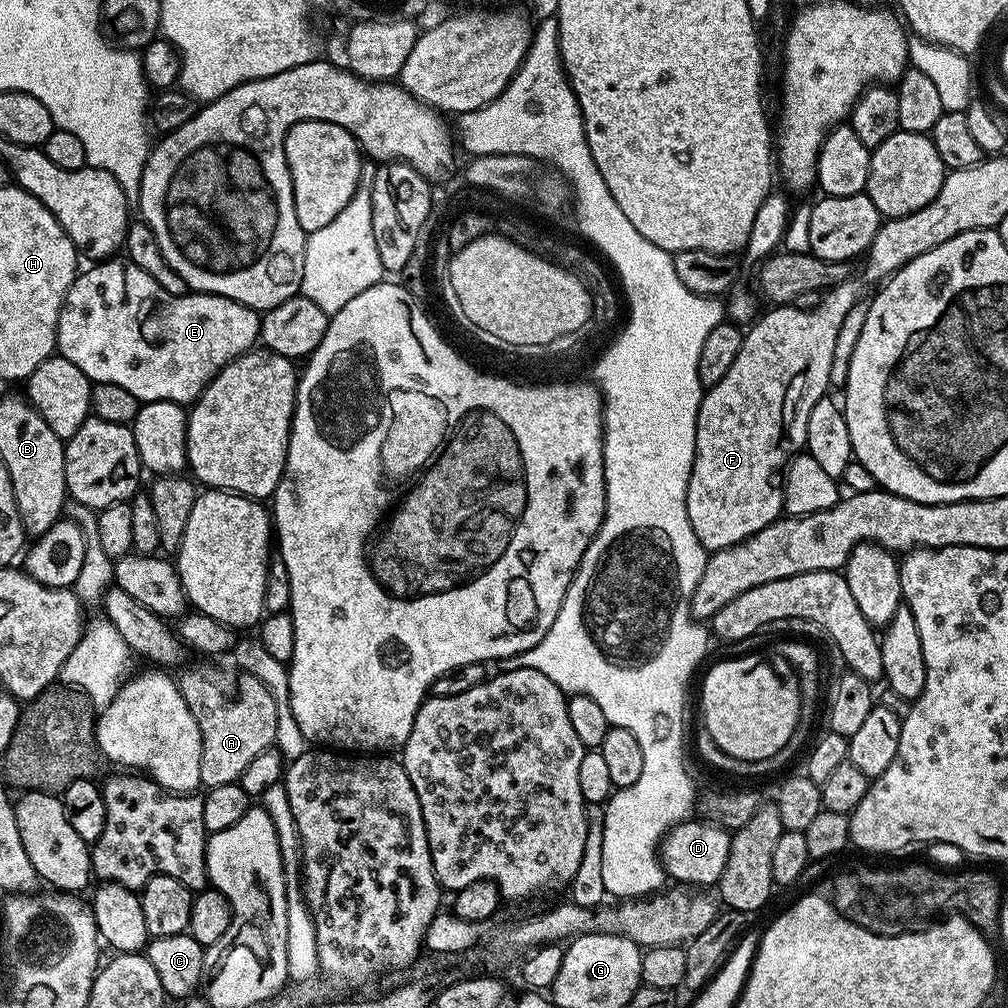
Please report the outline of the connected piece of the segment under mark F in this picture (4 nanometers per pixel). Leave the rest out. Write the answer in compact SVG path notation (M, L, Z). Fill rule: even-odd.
M849 278L835 284L833 288L827 289L819 297L820 304L812 309L796 308L800 306L772 306L744 332L742 350L738 350L738 358L726 370L726 378L718 382L713 388L707 389L704 399L700 402L698 410L698 422L696 423L696 453L692 463L692 473L688 479L686 490L686 510L690 518L690 526L694 526L694 534L698 534L698 542L702 542L705 552L711 554L723 548L734 546L758 534L766 526L770 526L775 520L781 519L784 509L784 491L782 485L785 483L786 465L801 451L806 442L806 422L810 419L810 410L814 410L814 402L818 402L829 391L828 383L832 380L832 363L836 360L836 339L840 336L840 327L848 320L848 315L856 308L856 303L864 296L864 284L857 278Z

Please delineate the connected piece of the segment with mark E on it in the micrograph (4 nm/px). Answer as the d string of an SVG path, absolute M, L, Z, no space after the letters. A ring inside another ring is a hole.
M109 258L88 267L92 268L83 269L64 296L56 346L59 355L74 362L95 383L123 386L142 402L165 400L188 406L229 362L257 347L262 316L254 308L207 292L175 296L127 258Z

